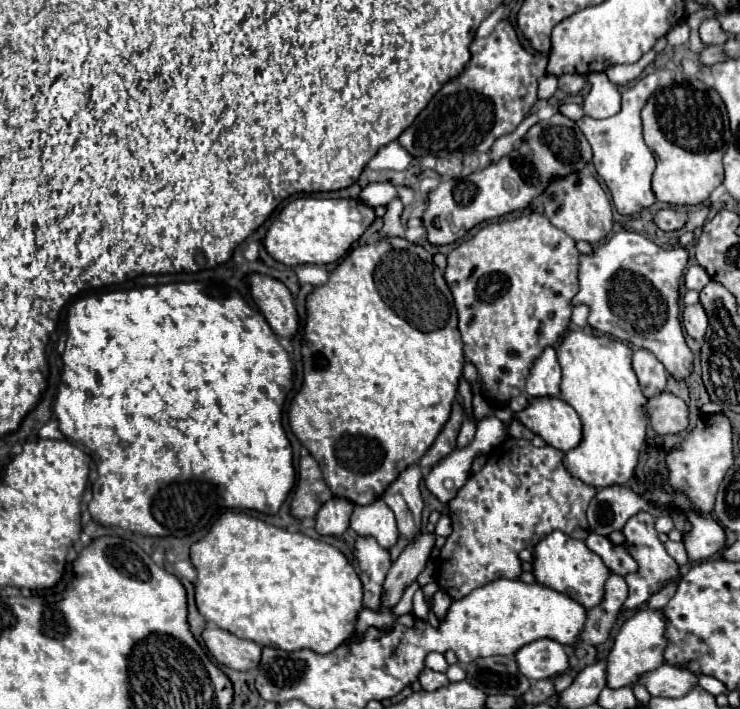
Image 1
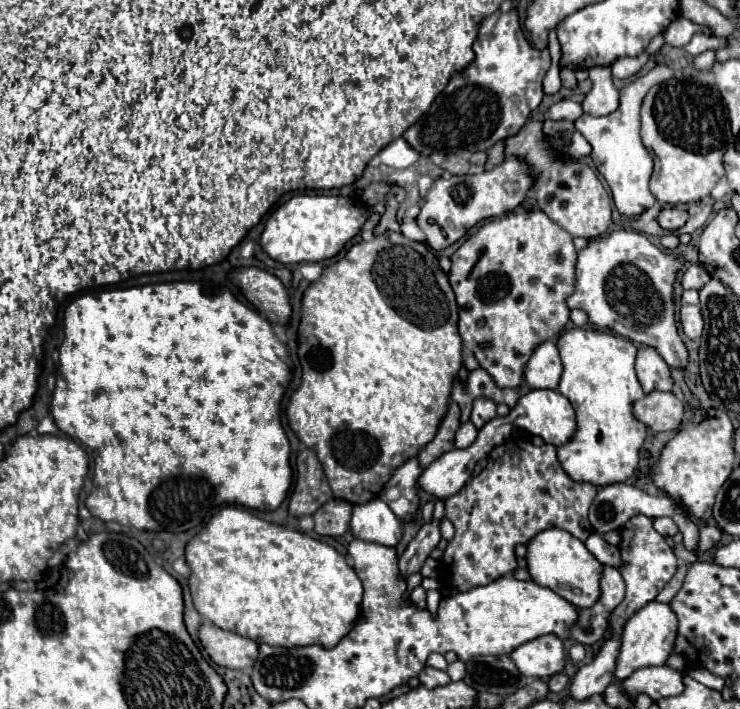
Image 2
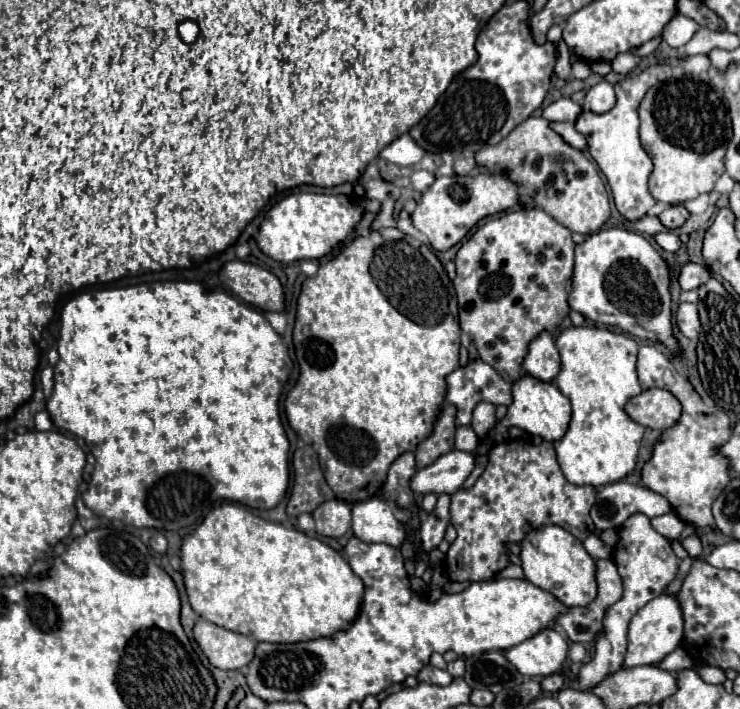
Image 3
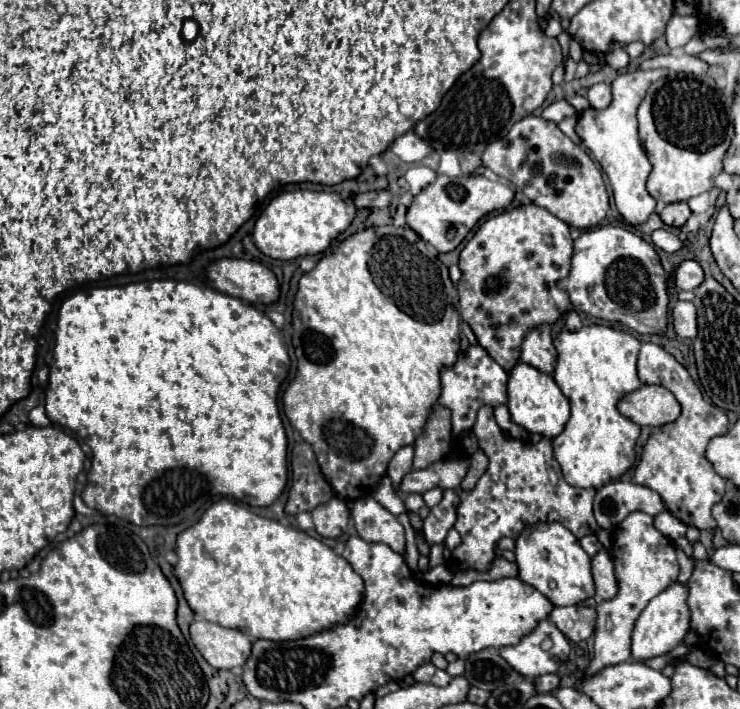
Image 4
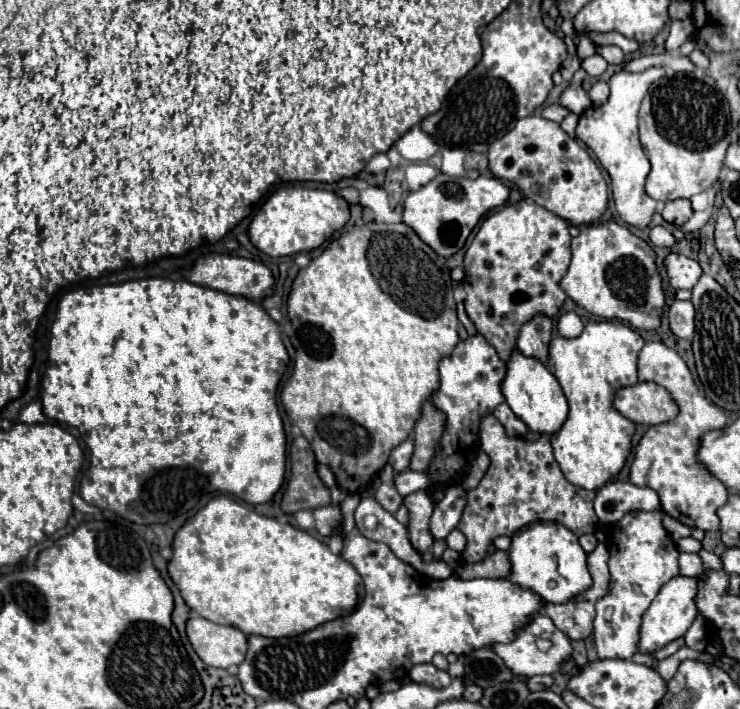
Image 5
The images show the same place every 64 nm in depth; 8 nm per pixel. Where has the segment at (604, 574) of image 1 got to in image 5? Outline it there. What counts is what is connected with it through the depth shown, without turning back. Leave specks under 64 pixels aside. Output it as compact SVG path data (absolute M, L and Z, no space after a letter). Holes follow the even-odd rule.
M534 522L520 528L512 536L508 558L512 564L508 580L524 590L536 592L546 602L568 602L572 596L592 586L592 578L586 568L586 552L580 548L578 538L558 522Z

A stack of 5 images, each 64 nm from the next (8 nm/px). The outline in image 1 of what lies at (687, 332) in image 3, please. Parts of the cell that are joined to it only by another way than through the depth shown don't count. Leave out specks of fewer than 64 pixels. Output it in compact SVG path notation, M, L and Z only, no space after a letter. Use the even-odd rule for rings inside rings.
M694 304L694 306L686 306L682 312L682 324L688 332L688 336L692 336L694 340L702 340L706 326L708 326L708 318L706 312L702 308L702 304Z

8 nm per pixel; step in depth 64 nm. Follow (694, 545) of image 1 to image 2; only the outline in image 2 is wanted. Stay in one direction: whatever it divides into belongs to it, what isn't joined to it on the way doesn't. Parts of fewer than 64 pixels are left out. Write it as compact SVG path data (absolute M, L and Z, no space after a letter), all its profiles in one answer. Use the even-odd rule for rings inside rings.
M702 526L700 528L700 544L698 544L698 554L702 554L704 550L708 550L708 548L712 548L712 546L716 546L718 544L718 540L720 540L720 530L716 528L716 526Z

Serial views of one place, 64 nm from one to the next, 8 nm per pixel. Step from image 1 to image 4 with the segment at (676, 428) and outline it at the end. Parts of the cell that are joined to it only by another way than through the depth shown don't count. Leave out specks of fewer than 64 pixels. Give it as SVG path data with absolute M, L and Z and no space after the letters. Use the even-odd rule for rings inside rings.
M644 384L624 394L618 402L618 410L640 426L662 426L680 416L680 404L672 392L654 384Z

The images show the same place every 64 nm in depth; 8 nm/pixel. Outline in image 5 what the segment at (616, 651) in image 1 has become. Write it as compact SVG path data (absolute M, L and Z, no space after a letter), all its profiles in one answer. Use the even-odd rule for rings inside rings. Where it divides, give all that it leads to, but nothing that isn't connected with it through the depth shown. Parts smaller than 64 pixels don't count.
M674 576L670 582L666 582L662 586L662 590L658 592L658 596L652 600L650 608L646 610L644 618L642 618L642 628L640 628L640 644L638 650L642 654L648 654L652 650L662 648L664 644L680 638L686 634L686 630L690 628L690 624L694 622L698 608L696 608L696 594L698 594L698 578L696 576Z

